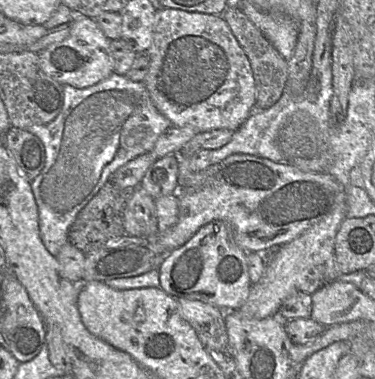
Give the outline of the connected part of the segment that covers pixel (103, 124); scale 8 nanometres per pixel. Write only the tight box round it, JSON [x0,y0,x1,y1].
[26,73,172,257]

